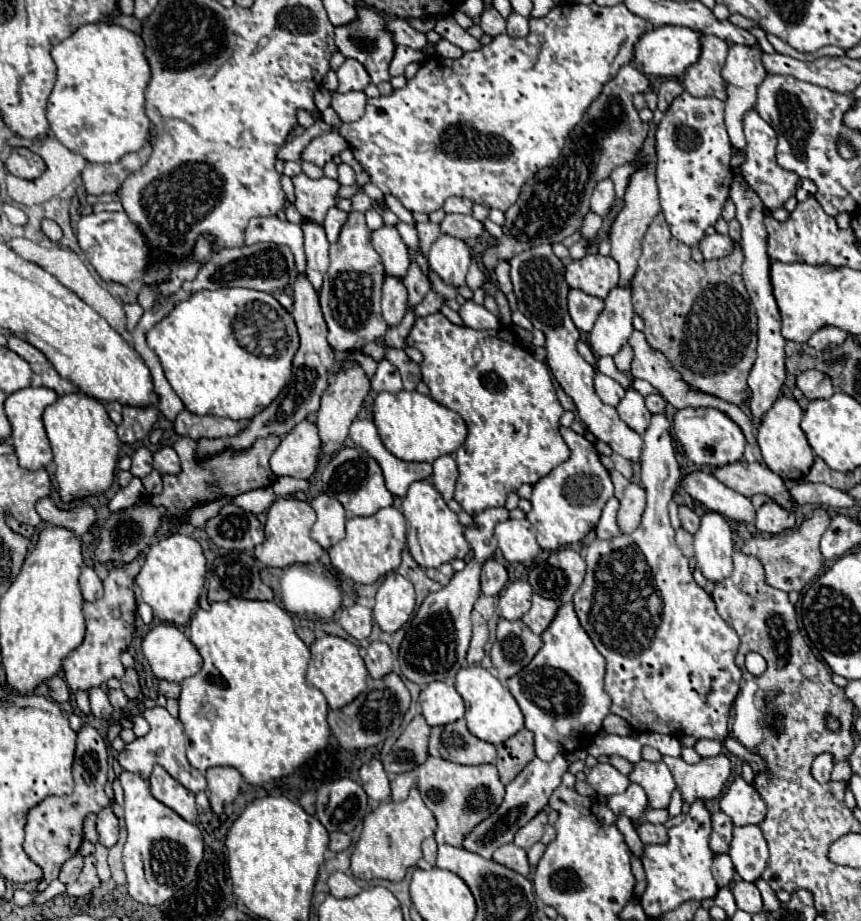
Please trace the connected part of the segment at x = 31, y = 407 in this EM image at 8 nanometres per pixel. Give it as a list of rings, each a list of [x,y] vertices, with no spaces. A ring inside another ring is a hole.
[[[26,387],[26,389],[20,389],[20,391],[12,393],[4,403],[6,417],[12,425],[12,437],[14,437],[14,443],[16,443],[14,449],[16,449],[20,467],[24,467],[24,469],[46,467],[52,459],[52,449],[50,449],[50,443],[48,443],[48,437],[46,437],[46,431],[44,431],[44,423],[42,423],[42,413],[56,399],[58,399],[58,393],[54,389]]]

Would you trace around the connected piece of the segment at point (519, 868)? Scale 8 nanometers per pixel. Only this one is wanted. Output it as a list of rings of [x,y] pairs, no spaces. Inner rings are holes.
[[[508,843],[508,845],[502,845],[496,853],[494,853],[494,861],[520,873],[520,875],[528,875],[530,873],[530,865],[528,865],[528,859],[526,859],[526,851],[516,847],[514,843]]]

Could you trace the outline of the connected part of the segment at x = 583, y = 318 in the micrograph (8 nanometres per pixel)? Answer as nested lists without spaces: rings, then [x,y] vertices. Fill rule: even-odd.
[[[572,289],[568,295],[568,311],[574,325],[584,332],[591,331],[598,315],[602,313],[604,301],[594,295],[586,295],[582,289]]]

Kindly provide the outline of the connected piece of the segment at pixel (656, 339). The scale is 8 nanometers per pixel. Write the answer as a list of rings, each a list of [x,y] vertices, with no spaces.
[[[662,213],[650,223],[644,241],[642,255],[638,261],[638,273],[632,281],[632,303],[634,311],[644,319],[644,335],[650,347],[658,349],[672,365],[682,373],[682,381],[694,391],[702,391],[724,399],[732,405],[742,405],[750,397],[746,377],[756,359],[756,311],[742,281],[742,249],[738,249],[742,227],[736,219],[730,221],[730,237],[736,241],[732,255],[716,261],[694,261],[690,247],[670,235],[668,223]]]

